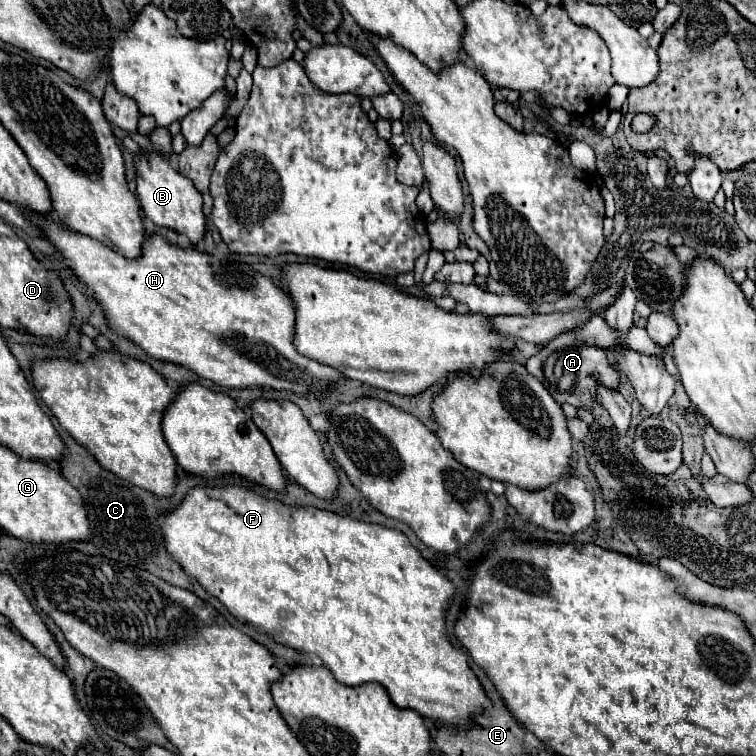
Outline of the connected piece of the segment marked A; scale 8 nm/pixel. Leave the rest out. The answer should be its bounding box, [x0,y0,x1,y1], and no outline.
[526,333,620,411]

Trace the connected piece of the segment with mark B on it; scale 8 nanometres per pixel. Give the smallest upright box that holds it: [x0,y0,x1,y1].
[136,153,206,245]

